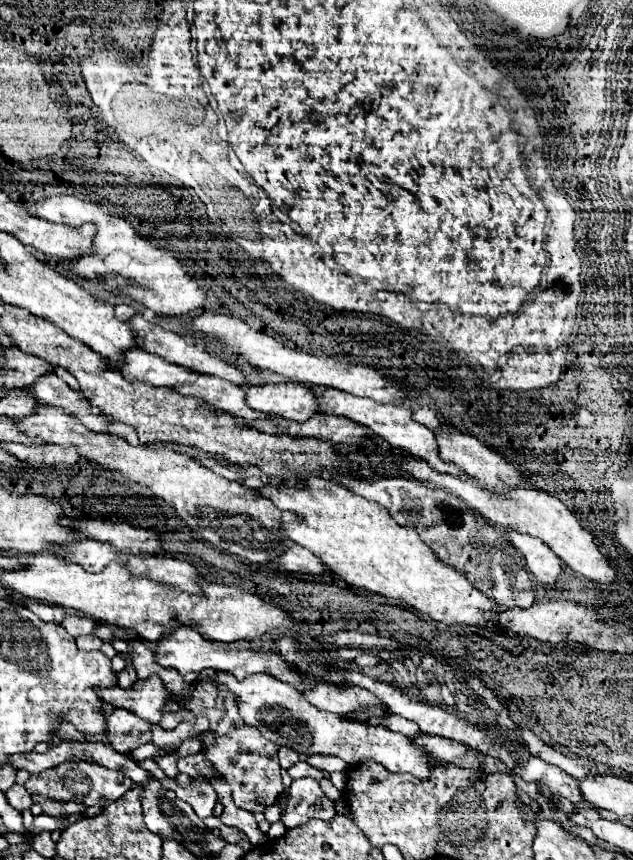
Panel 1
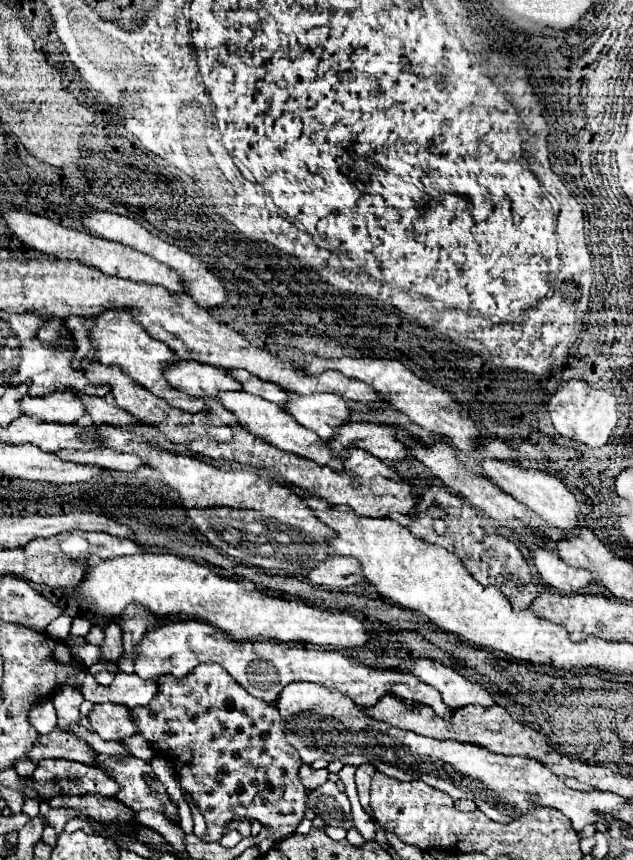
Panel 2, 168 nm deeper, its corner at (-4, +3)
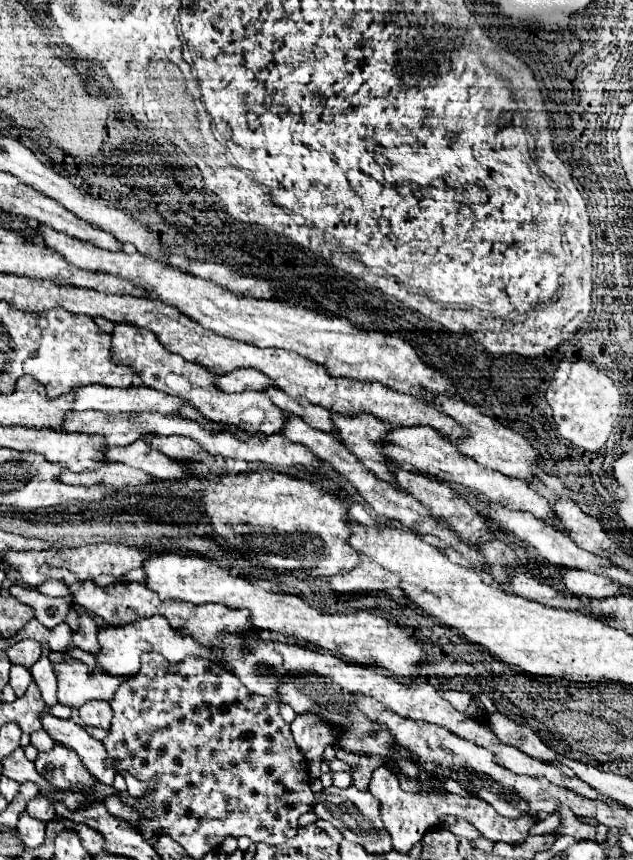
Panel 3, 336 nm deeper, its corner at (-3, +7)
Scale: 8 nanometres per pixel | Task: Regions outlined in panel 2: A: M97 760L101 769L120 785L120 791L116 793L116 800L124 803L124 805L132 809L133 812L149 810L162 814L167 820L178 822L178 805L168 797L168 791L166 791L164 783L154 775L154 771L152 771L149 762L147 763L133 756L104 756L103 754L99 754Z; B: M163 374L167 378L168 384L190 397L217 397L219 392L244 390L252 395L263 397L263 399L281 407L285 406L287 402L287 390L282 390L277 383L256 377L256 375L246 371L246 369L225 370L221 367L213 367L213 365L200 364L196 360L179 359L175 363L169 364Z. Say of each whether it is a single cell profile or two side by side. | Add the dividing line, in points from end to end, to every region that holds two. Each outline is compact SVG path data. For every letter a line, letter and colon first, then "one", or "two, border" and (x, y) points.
A: one
B: two, border (226, 371), (242, 385), (243, 389)

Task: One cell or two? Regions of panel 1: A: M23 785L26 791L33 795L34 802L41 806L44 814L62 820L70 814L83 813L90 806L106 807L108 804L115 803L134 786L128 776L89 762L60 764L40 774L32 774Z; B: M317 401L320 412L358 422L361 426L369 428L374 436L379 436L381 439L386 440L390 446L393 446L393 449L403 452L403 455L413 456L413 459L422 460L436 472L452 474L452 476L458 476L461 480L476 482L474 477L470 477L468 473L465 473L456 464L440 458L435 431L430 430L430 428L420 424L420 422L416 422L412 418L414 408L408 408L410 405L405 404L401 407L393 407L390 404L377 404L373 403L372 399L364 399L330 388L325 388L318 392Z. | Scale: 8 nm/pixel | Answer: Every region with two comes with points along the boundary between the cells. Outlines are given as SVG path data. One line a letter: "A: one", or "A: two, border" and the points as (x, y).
A: two, border (33, 795), (44, 795), (66, 802), (76, 801), (86, 807)
B: one

